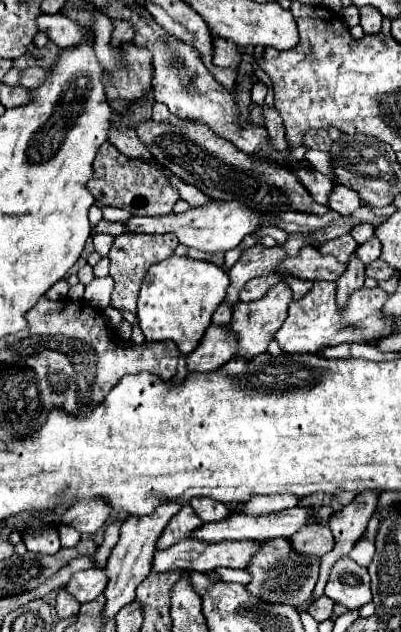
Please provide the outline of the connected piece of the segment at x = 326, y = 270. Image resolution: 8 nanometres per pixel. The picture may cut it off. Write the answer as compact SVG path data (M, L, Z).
M303 247L297 257L285 259L279 267L279 273L289 271L295 277L301 279L325 279L325 281L337 281L337 277L345 271L345 265L339 263L331 255L321 255L315 247Z

